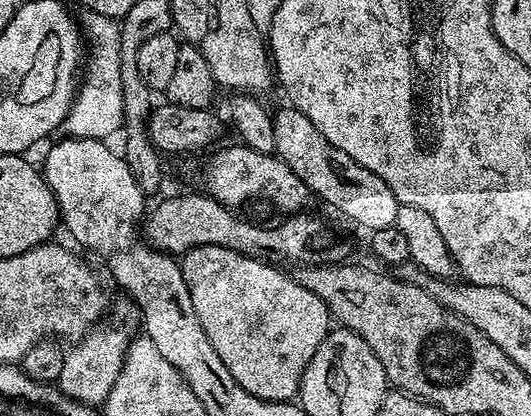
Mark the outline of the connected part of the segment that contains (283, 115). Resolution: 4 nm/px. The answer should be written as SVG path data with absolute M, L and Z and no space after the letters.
M284 106L279 113L276 111L273 116L273 138L274 155L285 161L293 174L305 182L312 197L319 199L320 196L329 207L336 208L353 223L367 228L368 233L395 226L400 202L393 190L389 190L389 186L385 186L373 170L365 170L365 166L353 162L345 150L337 150L337 146L333 146L333 142L329 142L329 138L325 138L325 134L321 134L321 130L317 130L317 126L301 114L301 110Z

